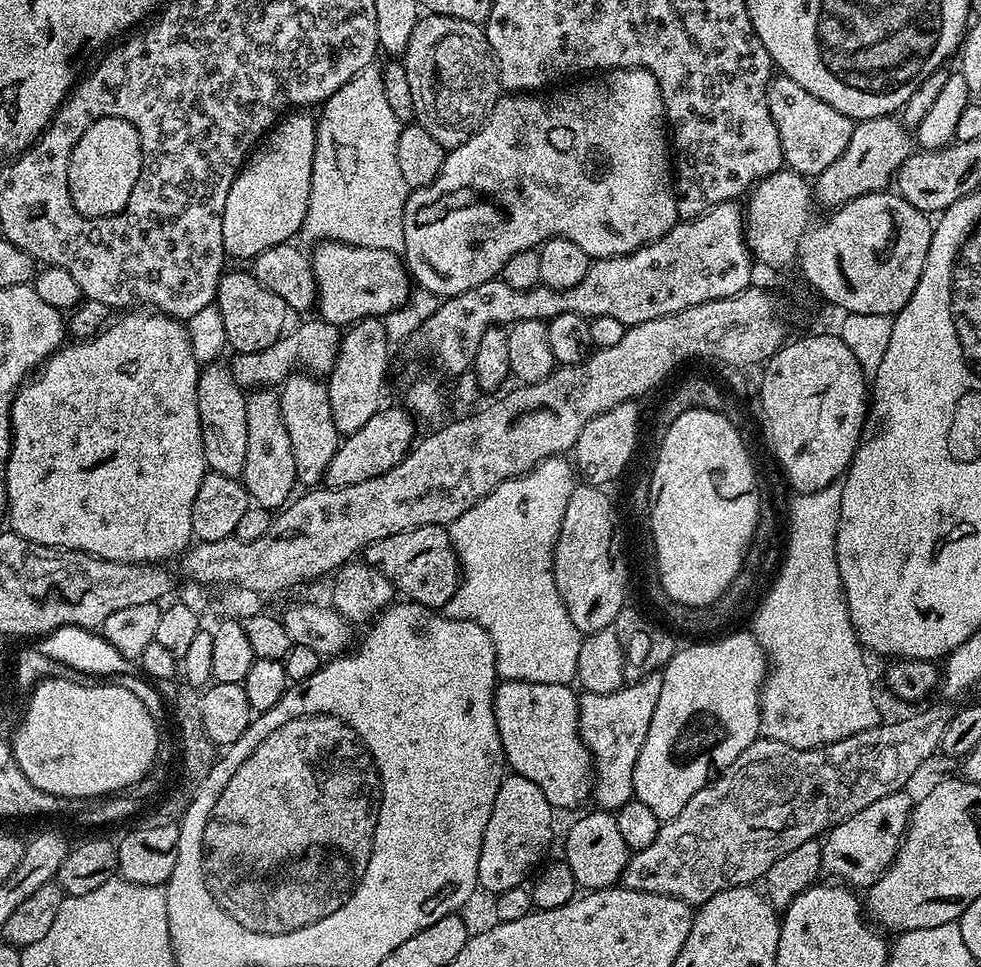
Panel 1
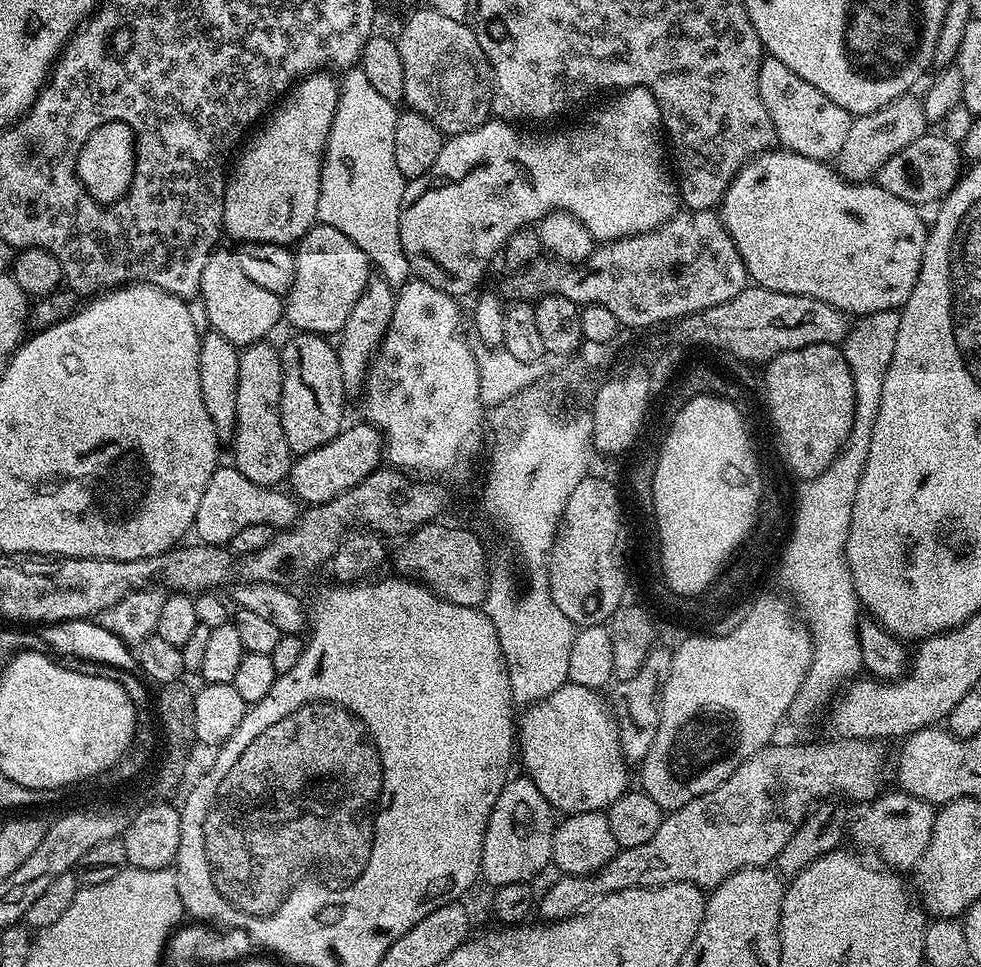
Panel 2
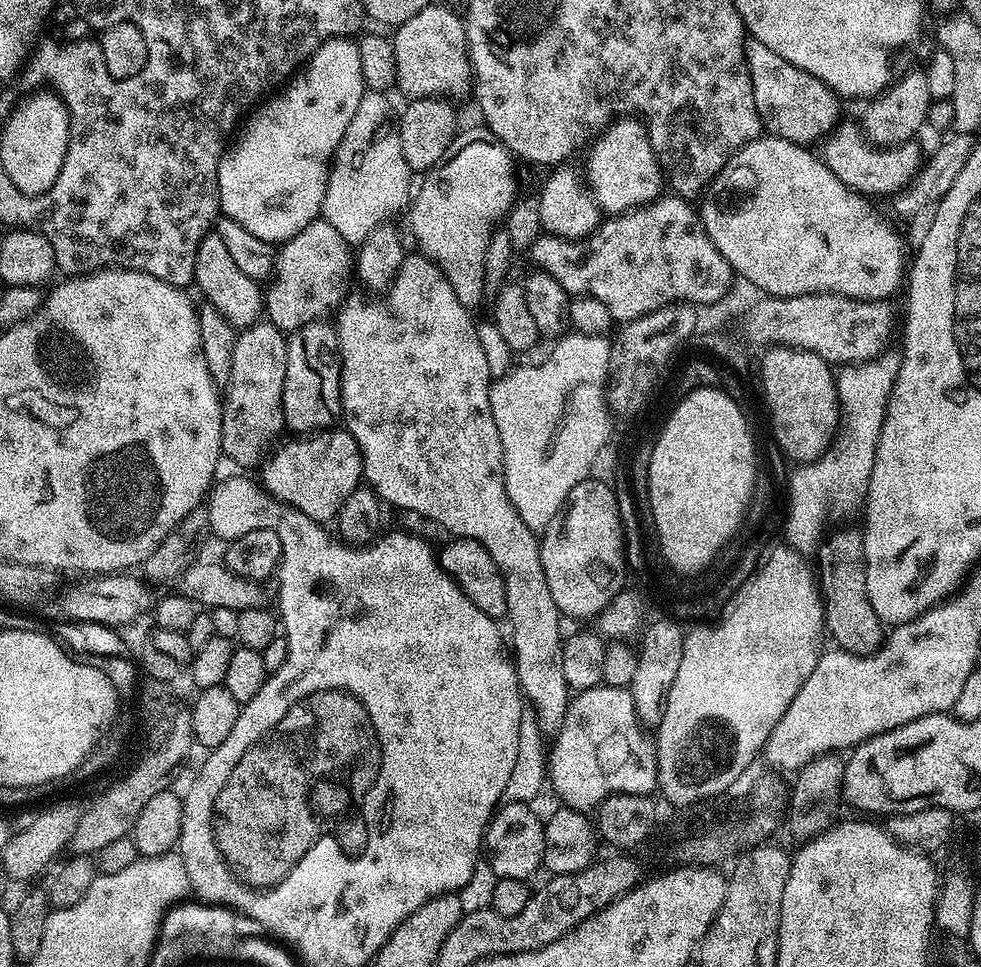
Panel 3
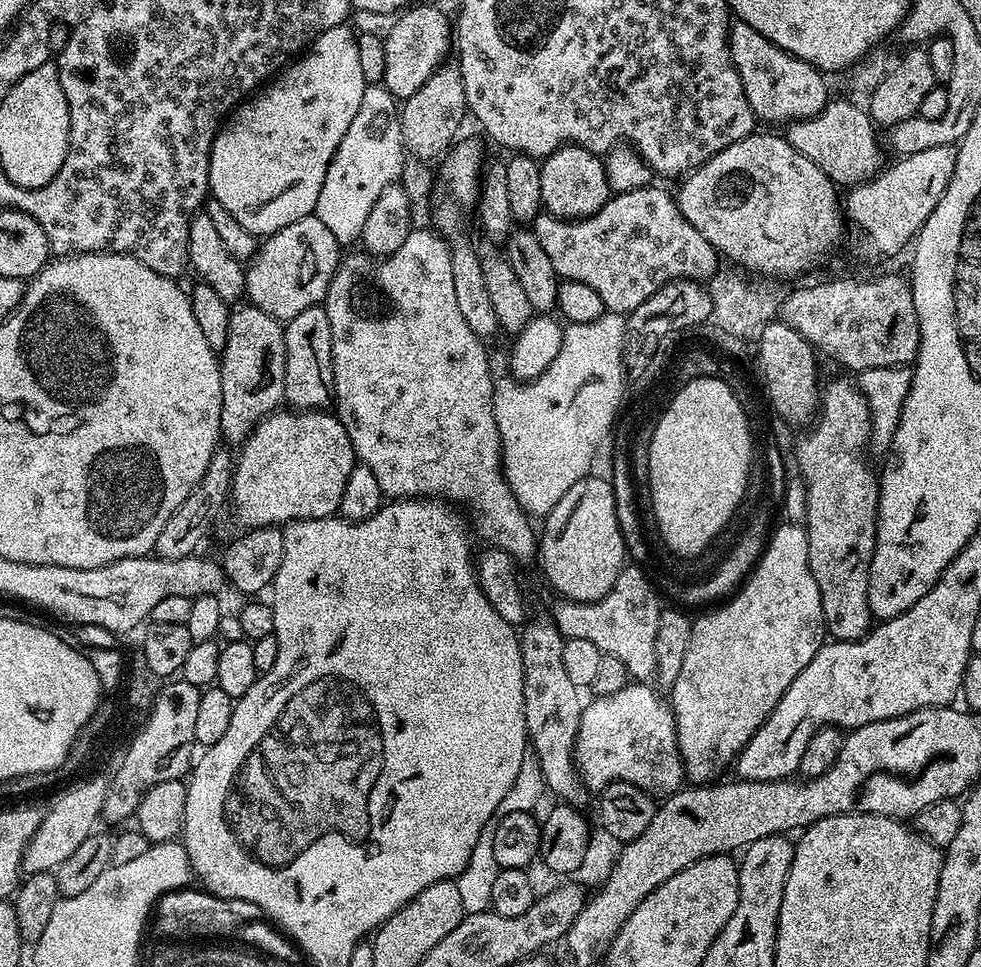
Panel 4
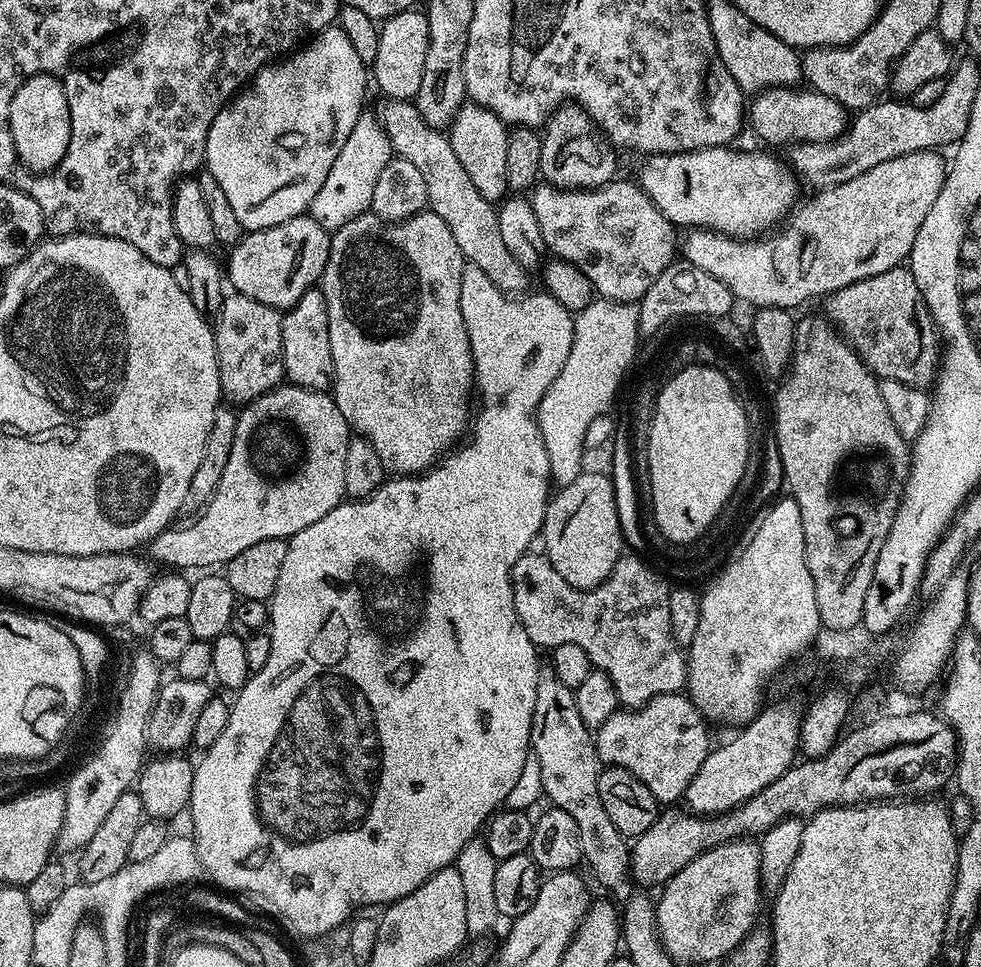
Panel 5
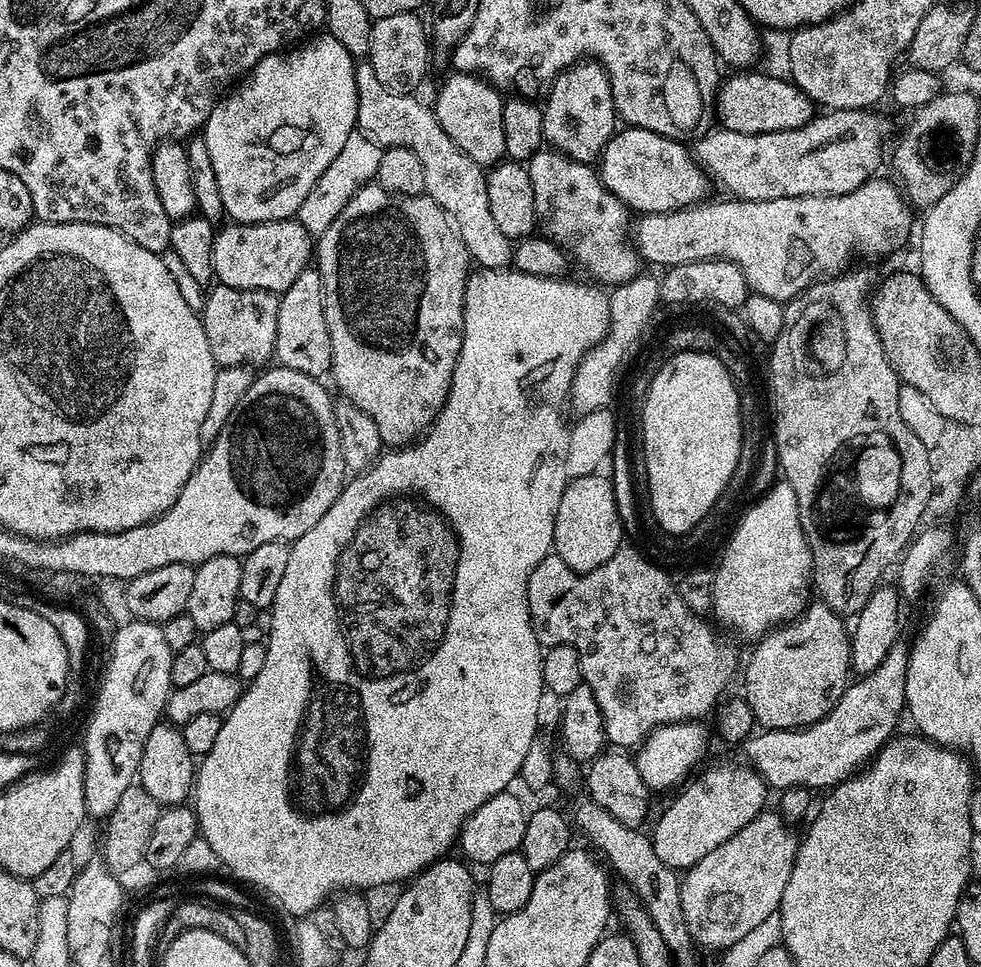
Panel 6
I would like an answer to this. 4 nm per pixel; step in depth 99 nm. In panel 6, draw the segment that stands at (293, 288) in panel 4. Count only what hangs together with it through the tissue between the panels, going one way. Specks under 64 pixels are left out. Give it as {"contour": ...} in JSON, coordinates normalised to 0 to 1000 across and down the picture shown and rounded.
{"contour":[[[302,225],[266,232],[232,230],[216,245],[216,279],[219,289],[243,300],[271,300],[287,304],[296,292],[300,292],[300,287],[304,287],[304,283],[315,276],[319,265],[320,245]]]}

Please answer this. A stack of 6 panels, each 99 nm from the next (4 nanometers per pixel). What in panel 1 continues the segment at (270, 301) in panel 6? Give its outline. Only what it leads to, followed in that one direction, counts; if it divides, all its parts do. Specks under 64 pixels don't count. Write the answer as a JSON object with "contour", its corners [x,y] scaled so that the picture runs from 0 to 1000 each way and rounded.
{"contour":[[[265,401],[253,410],[251,446],[251,482],[247,493],[249,506],[264,524],[274,527],[288,526],[295,520],[299,512],[298,504],[303,504],[304,497],[296,449],[292,449],[292,436],[287,436],[285,411],[277,401]]]}

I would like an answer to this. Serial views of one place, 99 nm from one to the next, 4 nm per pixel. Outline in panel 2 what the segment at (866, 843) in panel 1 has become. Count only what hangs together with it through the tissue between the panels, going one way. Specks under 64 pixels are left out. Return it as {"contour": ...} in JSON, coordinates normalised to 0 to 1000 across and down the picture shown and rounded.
{"contour":[[[902,818],[884,832],[877,848],[877,865],[897,884],[896,892],[909,900],[933,899],[935,891],[948,875],[948,862],[952,858],[955,837],[940,825],[932,825],[926,819]]]}

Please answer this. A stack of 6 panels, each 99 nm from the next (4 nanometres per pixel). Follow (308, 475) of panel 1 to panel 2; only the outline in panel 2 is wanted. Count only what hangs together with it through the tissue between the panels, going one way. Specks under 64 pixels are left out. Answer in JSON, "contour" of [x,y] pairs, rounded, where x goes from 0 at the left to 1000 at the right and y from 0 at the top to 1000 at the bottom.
{"contour":[[[302,343],[284,361],[287,378],[287,445],[292,445],[292,457],[302,472],[311,472],[316,465],[332,461],[352,442],[349,378],[345,378],[345,366],[334,357],[329,346],[320,343]]]}

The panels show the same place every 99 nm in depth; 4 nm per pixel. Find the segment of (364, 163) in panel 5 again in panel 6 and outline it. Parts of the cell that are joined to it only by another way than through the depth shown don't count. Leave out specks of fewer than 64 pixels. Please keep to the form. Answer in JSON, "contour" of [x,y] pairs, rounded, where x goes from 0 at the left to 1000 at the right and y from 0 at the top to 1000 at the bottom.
{"contour":[[[360,134],[357,143],[353,143],[345,163],[340,163],[340,168],[336,168],[336,172],[328,176],[328,184],[320,188],[320,196],[312,201],[312,209],[308,209],[306,214],[304,226],[318,245],[325,246],[334,237],[336,230],[340,230],[340,225],[349,221],[349,213],[353,213],[353,209],[361,205],[361,201],[369,191],[383,186],[383,177],[389,168],[390,158],[391,153],[388,150],[366,134]]]}

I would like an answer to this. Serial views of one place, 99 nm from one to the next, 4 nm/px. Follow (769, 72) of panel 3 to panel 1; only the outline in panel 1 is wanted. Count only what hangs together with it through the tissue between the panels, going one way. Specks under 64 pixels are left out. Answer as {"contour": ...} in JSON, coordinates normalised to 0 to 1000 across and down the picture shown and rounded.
{"contour":[[[795,77],[785,84],[783,109],[785,122],[789,122],[789,130],[793,130],[800,171],[806,177],[821,184],[831,184],[842,176],[842,172],[846,172],[846,168],[851,168],[858,155],[862,155],[862,147],[866,147],[871,131],[867,122],[838,105],[838,101],[830,101],[826,93],[813,89],[813,85],[803,79]]]}

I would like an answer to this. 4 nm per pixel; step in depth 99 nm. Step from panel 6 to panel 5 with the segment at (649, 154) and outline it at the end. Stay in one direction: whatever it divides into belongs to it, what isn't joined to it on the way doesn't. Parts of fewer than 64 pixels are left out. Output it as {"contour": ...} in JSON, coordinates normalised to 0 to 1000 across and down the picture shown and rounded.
{"contour":[[[739,151],[706,157],[684,157],[674,161],[657,160],[652,170],[651,194],[685,233],[694,237],[722,236],[726,240],[735,240],[751,246],[778,241],[794,233],[811,214],[813,183],[800,166],[798,170],[793,162],[786,161],[783,157],[749,157],[748,154],[749,152]]]}

